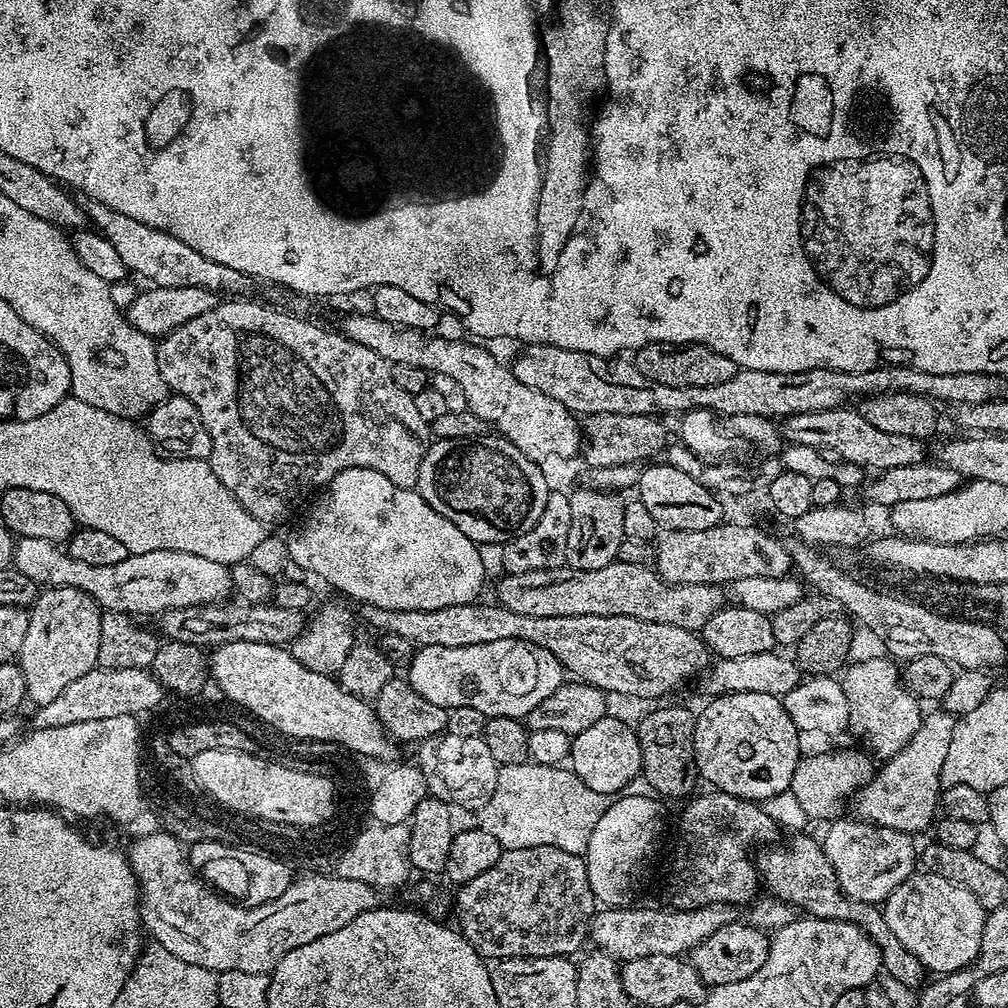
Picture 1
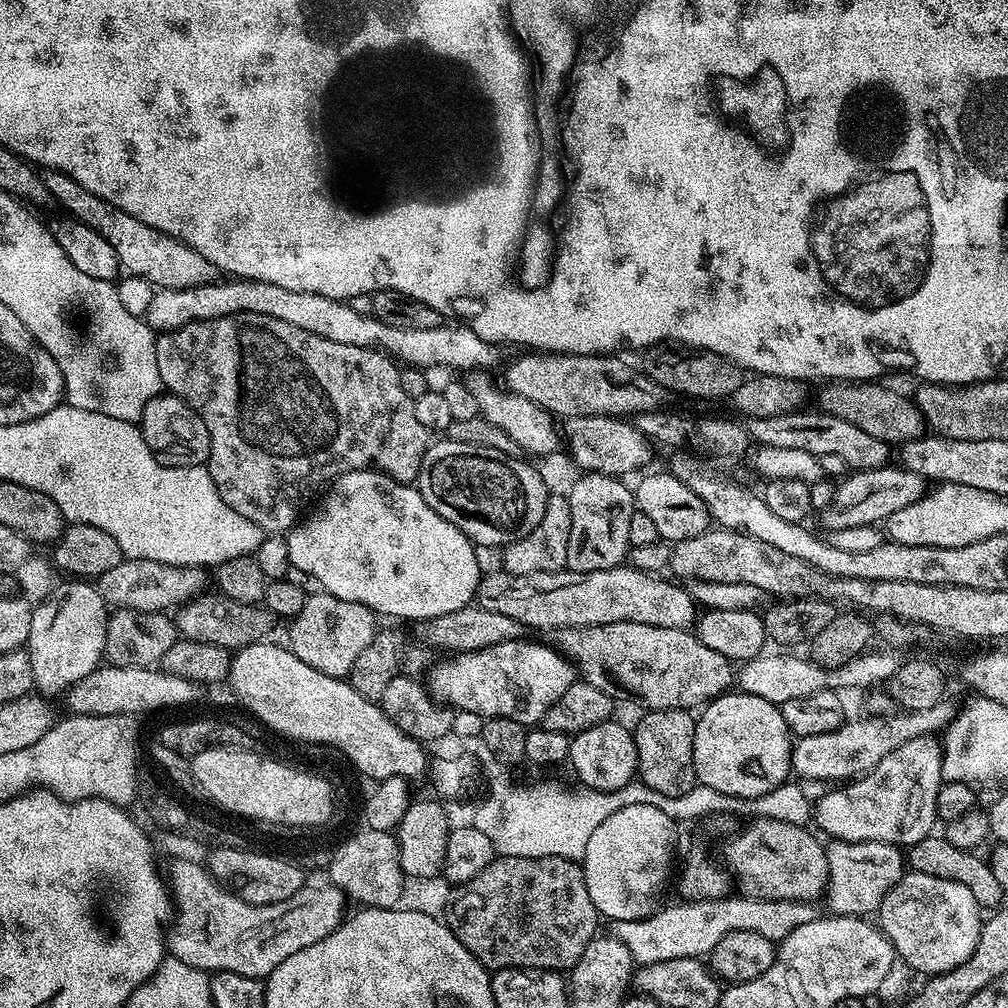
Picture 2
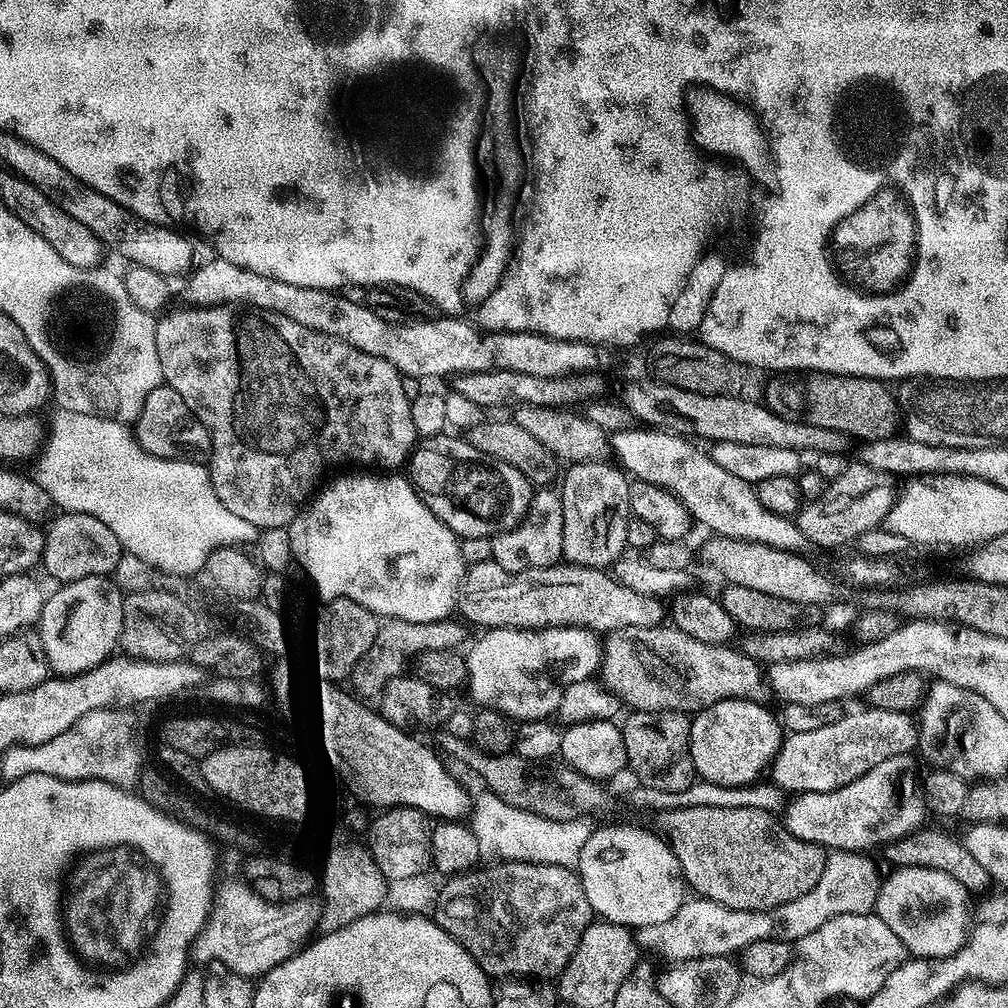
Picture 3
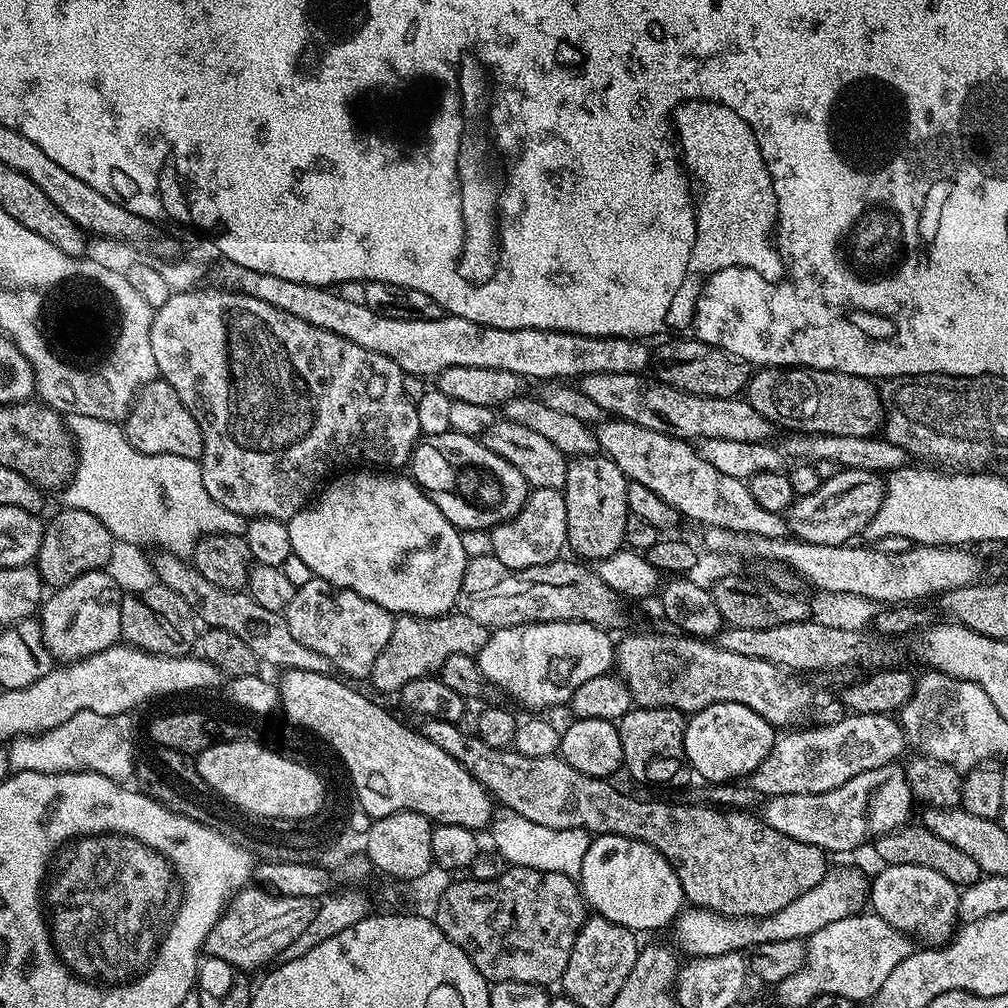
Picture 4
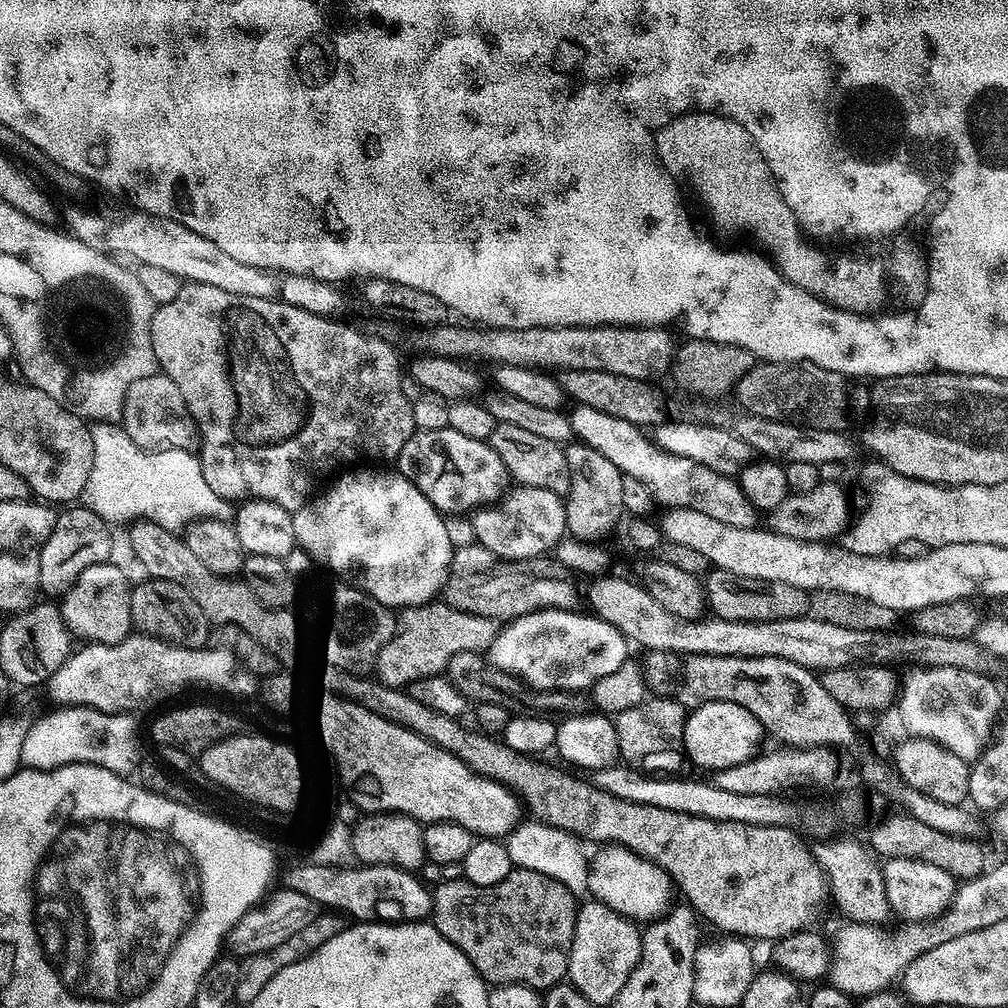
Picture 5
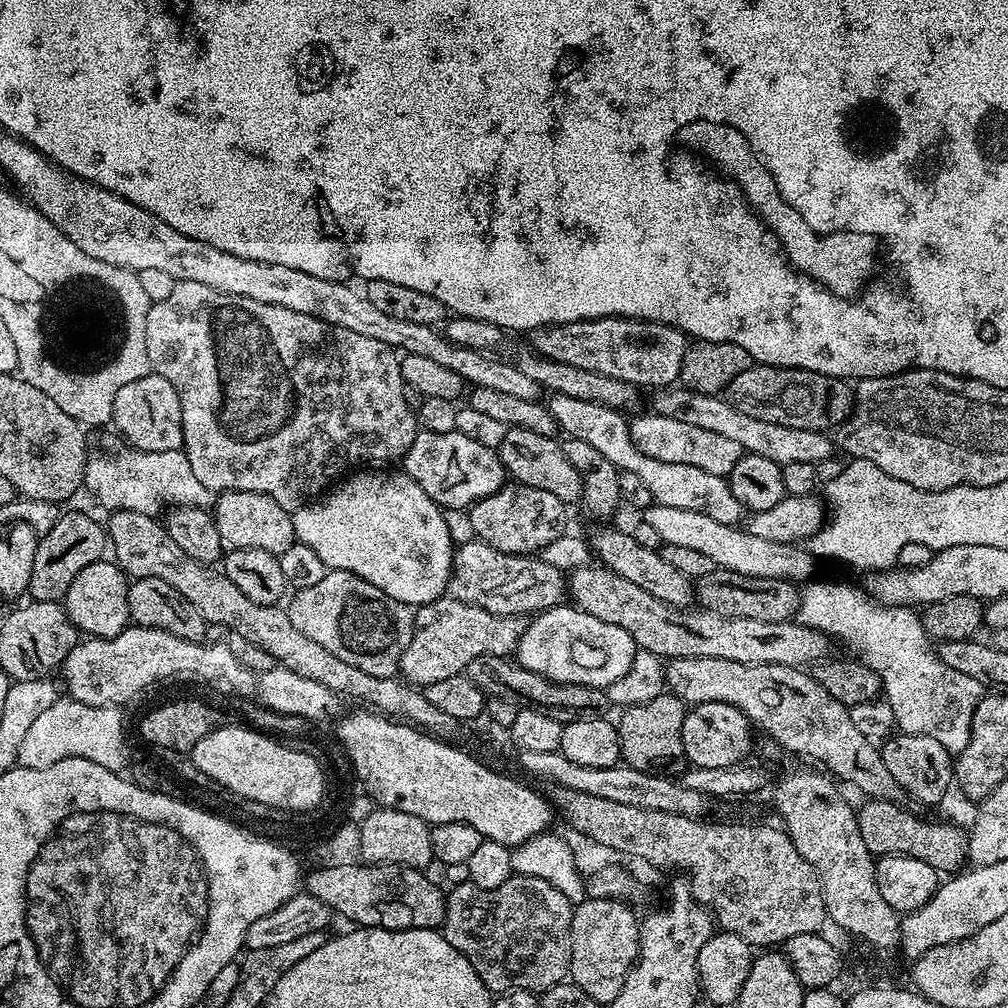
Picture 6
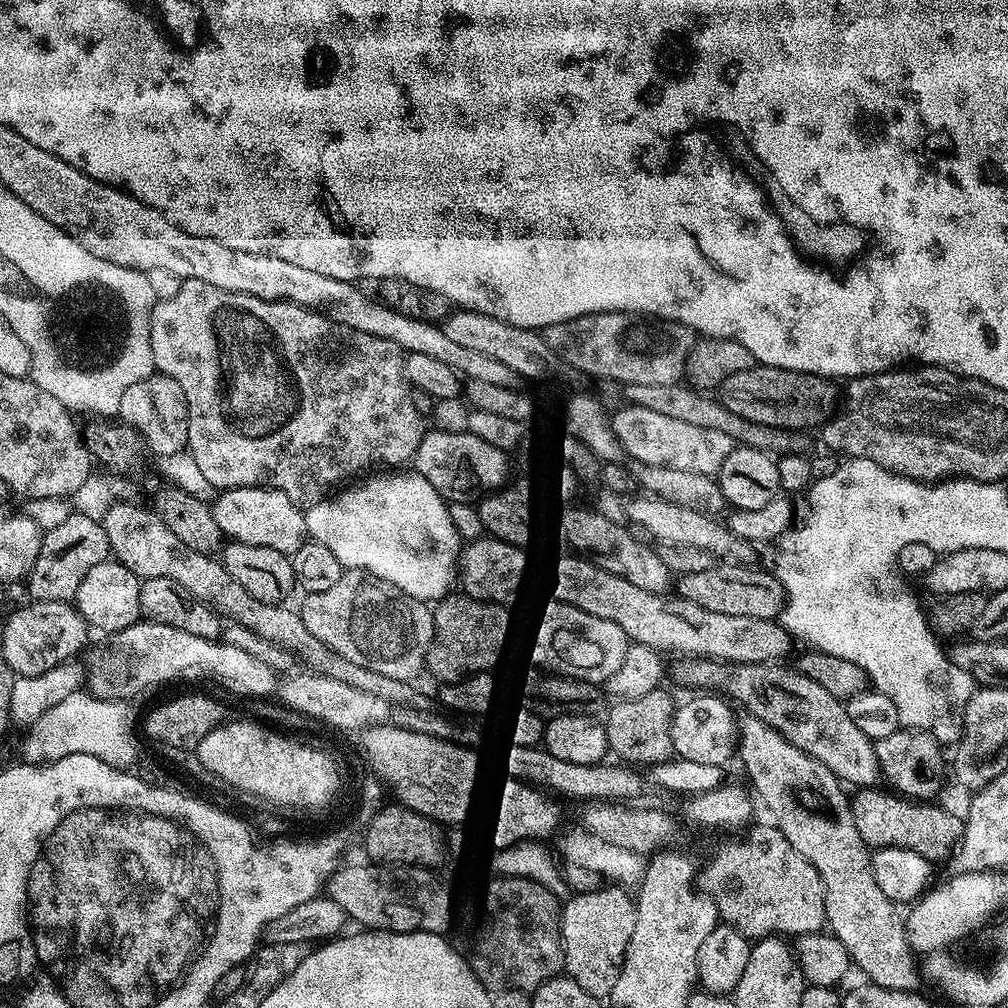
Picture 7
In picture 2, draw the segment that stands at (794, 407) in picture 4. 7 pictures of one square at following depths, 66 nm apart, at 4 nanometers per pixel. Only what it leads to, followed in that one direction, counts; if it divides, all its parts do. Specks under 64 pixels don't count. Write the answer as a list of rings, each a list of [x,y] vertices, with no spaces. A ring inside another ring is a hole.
[[[828,382],[820,392],[819,411],[834,414],[834,418],[846,418],[858,426],[858,430],[866,430],[866,434],[874,434],[874,438],[882,438],[889,446],[900,446],[908,440],[916,440],[925,435],[924,415],[911,395],[903,396],[892,388],[880,384],[884,382]]]

